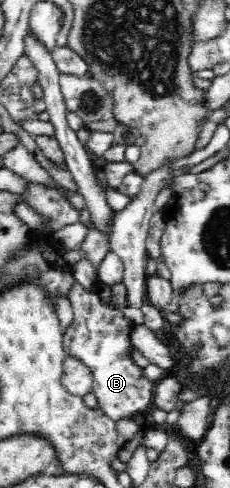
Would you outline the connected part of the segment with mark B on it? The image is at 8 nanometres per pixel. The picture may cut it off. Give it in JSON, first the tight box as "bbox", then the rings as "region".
{"bbox":[63,282,156,423],"region":[[[80,282],[70,286],[66,297],[71,302],[74,318],[64,332],[63,349],[67,356],[79,360],[91,370],[91,393],[97,398],[97,408],[115,423],[131,419],[134,412],[146,410],[153,402],[156,382],[144,376],[144,367],[132,357],[131,334],[137,324],[128,320],[118,306],[102,300],[97,290],[86,290]]]}

